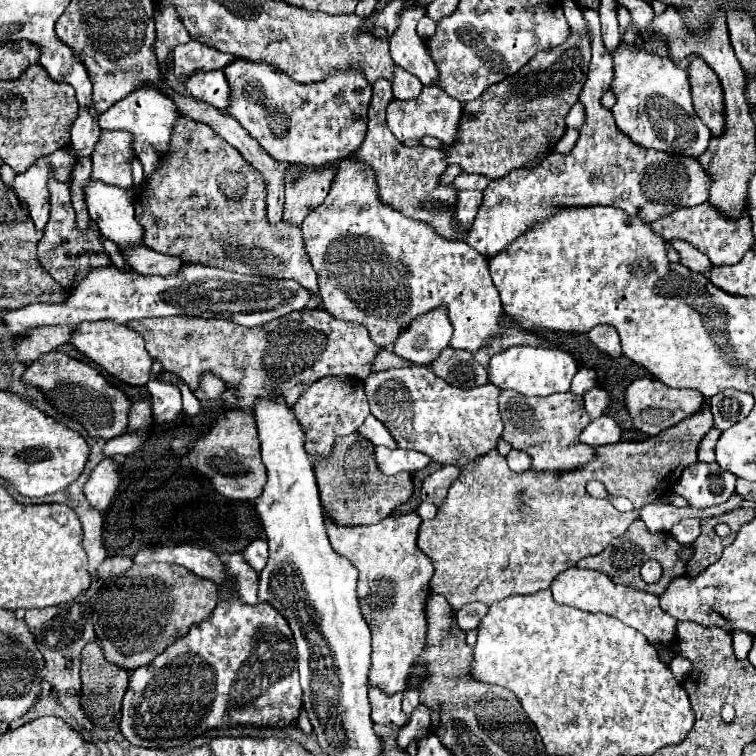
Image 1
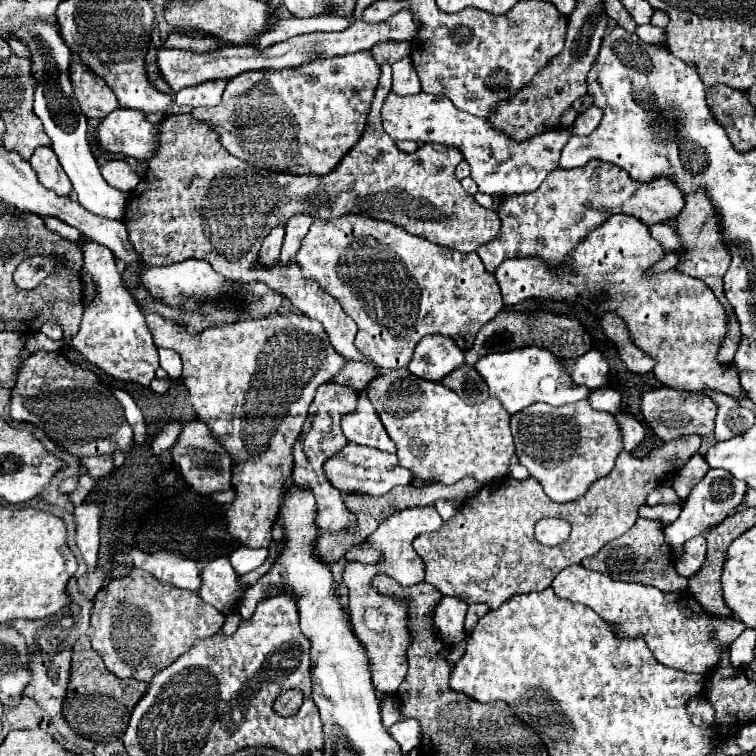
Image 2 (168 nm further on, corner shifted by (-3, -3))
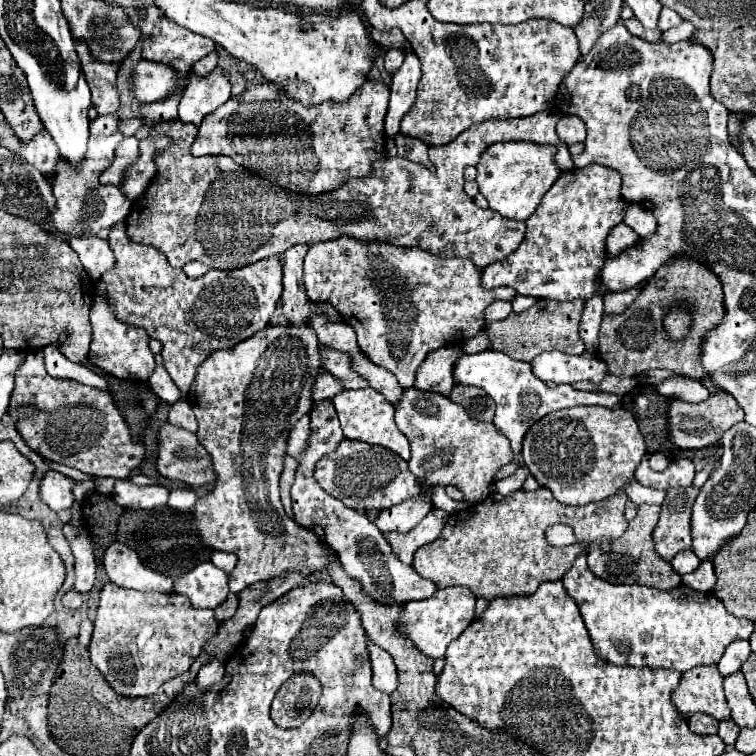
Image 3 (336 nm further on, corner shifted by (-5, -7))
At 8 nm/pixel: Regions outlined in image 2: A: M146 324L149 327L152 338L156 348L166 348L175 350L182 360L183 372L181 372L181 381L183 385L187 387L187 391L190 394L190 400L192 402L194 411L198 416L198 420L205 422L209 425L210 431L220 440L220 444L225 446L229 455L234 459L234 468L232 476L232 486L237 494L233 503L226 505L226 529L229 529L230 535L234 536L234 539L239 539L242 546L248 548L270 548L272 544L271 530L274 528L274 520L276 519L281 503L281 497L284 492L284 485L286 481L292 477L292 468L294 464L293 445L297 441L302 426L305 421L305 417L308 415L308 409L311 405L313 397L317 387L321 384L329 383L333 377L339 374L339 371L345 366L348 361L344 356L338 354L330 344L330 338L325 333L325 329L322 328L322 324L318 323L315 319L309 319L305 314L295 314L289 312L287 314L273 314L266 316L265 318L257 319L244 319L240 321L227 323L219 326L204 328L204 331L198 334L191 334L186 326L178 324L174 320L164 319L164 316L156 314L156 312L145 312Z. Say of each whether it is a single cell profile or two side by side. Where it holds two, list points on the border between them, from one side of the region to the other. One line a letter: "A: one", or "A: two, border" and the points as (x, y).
A: one

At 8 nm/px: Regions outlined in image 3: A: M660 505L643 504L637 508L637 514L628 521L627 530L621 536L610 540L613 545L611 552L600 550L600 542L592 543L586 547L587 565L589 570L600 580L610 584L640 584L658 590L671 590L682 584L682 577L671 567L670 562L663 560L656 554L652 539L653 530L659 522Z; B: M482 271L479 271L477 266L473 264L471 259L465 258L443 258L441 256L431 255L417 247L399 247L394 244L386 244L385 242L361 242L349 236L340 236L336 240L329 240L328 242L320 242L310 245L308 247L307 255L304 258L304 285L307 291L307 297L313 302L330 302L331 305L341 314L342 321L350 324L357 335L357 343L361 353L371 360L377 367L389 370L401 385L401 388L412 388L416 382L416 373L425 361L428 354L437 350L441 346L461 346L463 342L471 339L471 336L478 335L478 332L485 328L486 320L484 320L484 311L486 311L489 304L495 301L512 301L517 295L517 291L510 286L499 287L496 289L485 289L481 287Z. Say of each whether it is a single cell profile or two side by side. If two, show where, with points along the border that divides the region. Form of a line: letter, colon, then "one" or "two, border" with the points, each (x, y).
A: one
B: one

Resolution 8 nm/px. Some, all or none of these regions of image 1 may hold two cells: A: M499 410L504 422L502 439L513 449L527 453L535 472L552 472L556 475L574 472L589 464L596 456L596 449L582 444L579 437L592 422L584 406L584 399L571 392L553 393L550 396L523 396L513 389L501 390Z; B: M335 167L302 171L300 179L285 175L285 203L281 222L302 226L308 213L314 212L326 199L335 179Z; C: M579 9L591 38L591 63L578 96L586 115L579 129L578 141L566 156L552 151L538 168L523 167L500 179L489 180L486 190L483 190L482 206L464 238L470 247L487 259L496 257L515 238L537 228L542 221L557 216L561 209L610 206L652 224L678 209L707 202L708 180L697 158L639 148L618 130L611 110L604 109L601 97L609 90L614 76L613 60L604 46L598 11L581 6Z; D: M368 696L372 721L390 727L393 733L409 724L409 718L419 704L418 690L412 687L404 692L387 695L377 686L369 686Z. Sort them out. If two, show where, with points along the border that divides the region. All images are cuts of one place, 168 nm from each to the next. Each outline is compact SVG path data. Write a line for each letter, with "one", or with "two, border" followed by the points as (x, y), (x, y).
A: one
B: one
C: one
D: two, border (403, 692), (401, 711), (408, 718)

